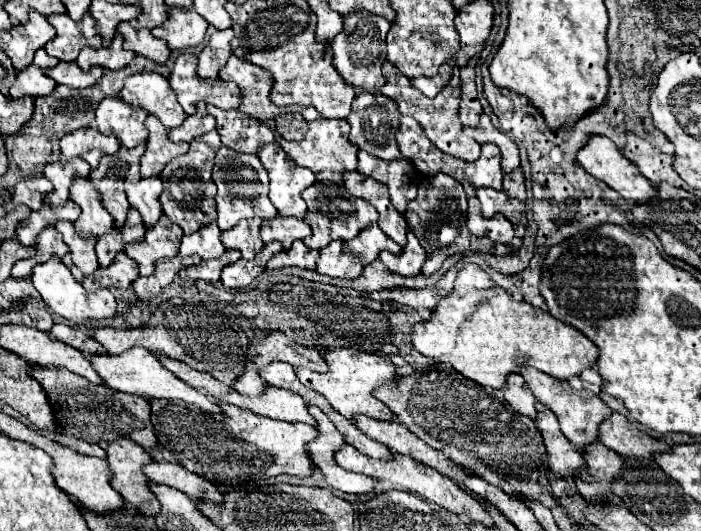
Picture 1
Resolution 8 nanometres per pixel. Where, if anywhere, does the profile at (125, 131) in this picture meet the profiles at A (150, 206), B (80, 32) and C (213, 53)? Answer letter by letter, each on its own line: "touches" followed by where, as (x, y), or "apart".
A: apart
B: apart
C: apart

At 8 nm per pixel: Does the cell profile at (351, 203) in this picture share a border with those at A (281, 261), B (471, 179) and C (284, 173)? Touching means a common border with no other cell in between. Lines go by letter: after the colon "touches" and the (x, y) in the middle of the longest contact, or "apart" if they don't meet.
A: touches (309, 247)
B: apart
C: touches (304, 199)

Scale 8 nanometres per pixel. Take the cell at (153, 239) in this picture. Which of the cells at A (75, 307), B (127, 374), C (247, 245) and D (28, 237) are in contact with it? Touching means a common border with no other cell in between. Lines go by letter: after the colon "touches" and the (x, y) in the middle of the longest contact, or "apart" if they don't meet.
A: apart
B: apart
C: apart
D: apart

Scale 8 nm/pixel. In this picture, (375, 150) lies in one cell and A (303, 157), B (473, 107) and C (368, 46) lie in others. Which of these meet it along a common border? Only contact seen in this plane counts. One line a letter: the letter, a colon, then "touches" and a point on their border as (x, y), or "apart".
A: touches (348, 135)
B: apart
C: touches (368, 91)

